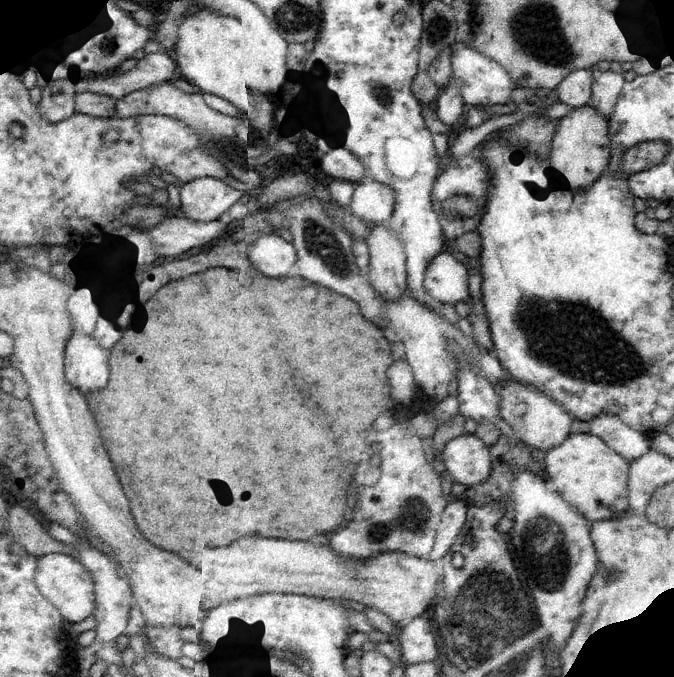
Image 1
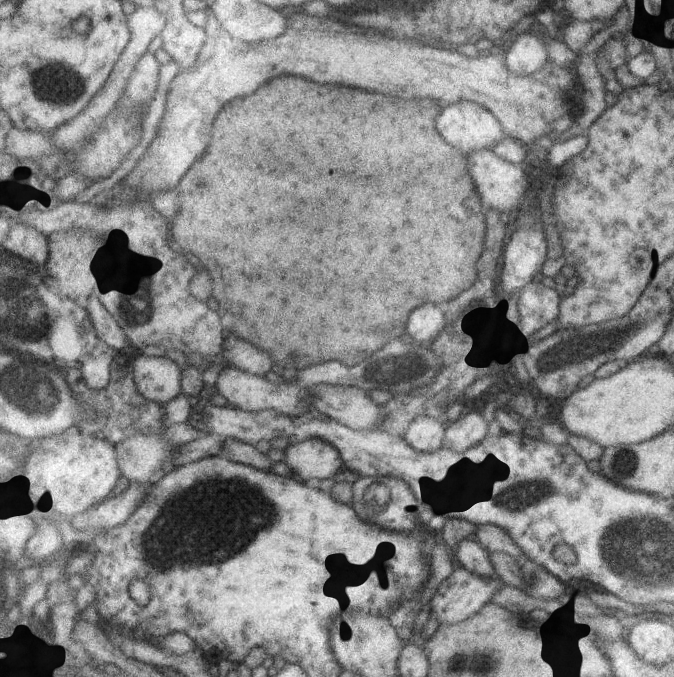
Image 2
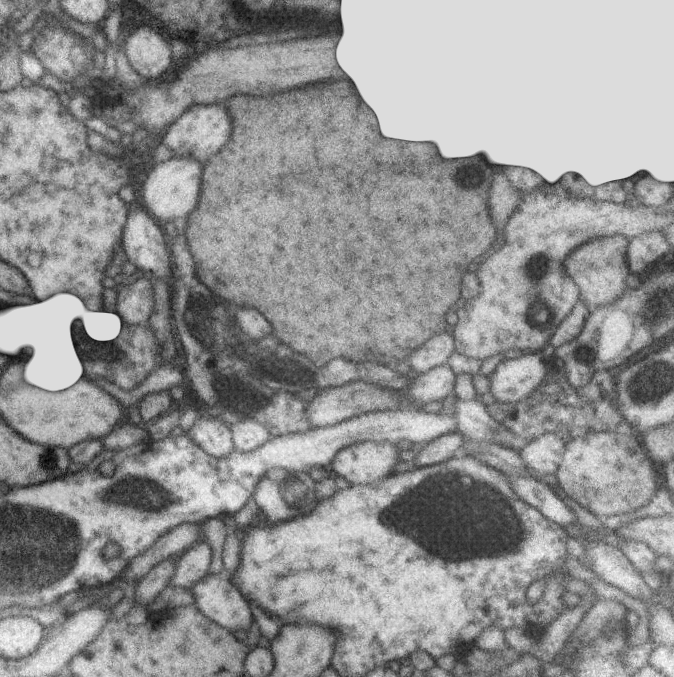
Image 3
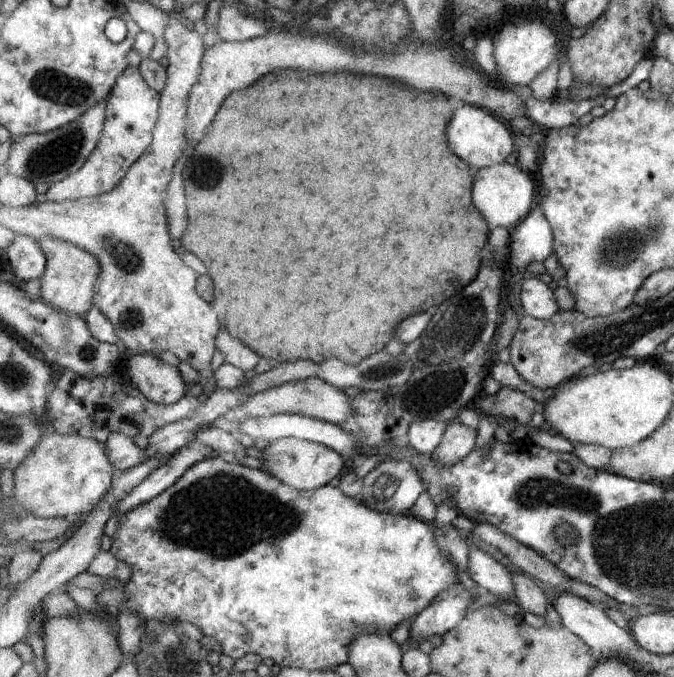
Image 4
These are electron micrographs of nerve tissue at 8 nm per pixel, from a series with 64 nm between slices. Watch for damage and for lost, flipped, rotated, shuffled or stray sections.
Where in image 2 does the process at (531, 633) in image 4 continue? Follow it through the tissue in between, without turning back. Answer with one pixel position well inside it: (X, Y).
(490, 676)

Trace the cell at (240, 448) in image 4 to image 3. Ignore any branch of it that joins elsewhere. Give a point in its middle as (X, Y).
(443, 447)

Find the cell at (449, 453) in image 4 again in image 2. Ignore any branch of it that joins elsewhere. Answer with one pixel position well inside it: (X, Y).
(462, 435)

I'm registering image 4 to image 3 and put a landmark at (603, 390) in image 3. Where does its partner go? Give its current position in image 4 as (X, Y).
(70, 390)

